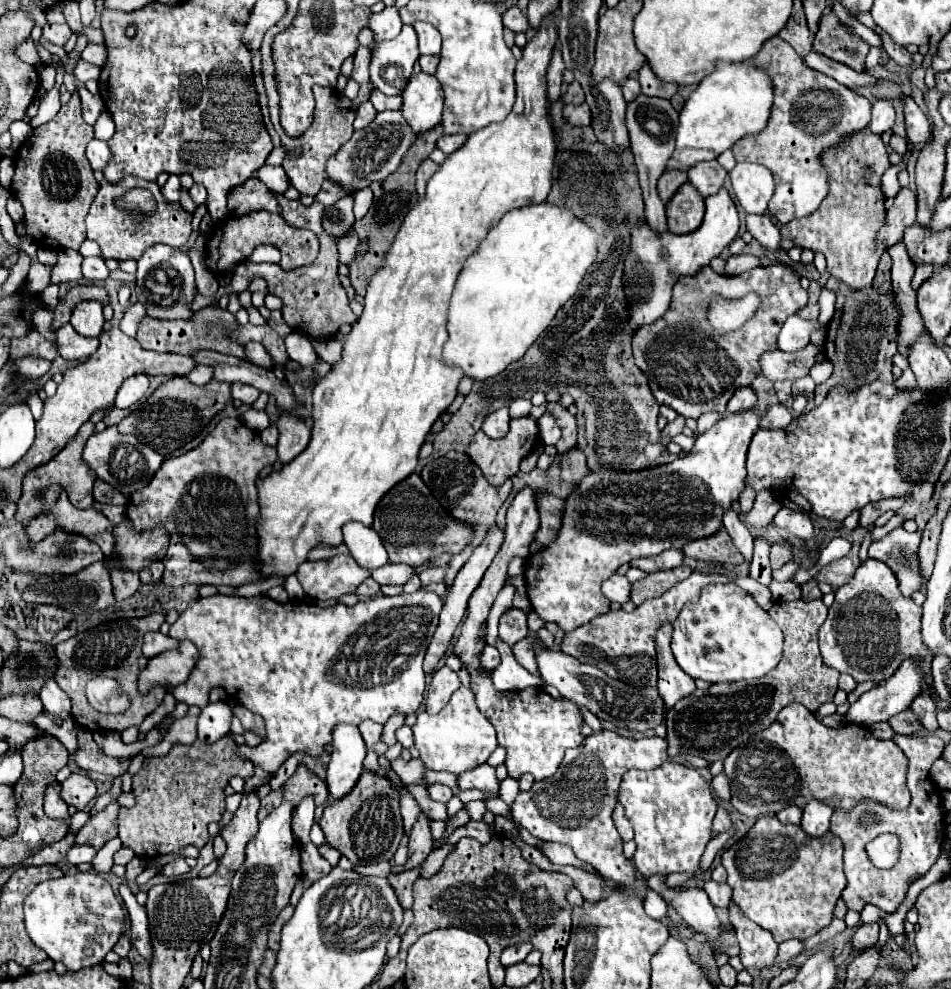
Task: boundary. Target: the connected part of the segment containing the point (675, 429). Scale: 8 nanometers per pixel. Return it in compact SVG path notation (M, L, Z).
M678 416L674 422L668 422L668 424L666 424L666 428L662 430L662 438L664 438L664 442L668 444L668 442L670 442L670 438L672 438L672 436L676 436L676 434L680 434L684 426L686 426L686 418L684 418L684 416Z

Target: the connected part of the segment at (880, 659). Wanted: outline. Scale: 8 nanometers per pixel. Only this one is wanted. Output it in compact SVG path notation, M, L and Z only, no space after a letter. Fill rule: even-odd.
M868 558L858 566L854 578L836 590L836 600L820 628L822 660L826 666L850 674L856 682L882 682L898 670L902 660L922 658L926 660L924 682L930 684L930 662L934 656L922 644L920 616L922 608L900 594L894 572L886 564Z

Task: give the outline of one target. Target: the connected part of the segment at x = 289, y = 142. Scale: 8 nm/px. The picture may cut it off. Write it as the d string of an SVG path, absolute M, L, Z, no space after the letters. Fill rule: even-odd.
M314 86L314 96L316 96L316 108L314 108L314 120L310 124L310 128L300 136L300 138L290 138L284 136L284 130L278 126L278 136L282 142L282 148L286 148L286 158L282 162L282 168L286 170L286 176L290 180L290 184L300 192L300 194L308 194L308 196L316 196L320 192L322 182L326 180L324 176L324 168L326 168L326 160L340 150L340 146L344 142L350 140L354 128L354 114L338 114L338 94L334 88L326 88L326 86ZM296 148L302 148L298 158L292 158L292 152Z

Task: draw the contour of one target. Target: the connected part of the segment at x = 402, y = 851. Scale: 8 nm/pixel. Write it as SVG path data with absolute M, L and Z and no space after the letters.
M405 833L400 841L397 851L394 854L396 865L404 865L408 859L408 834Z

